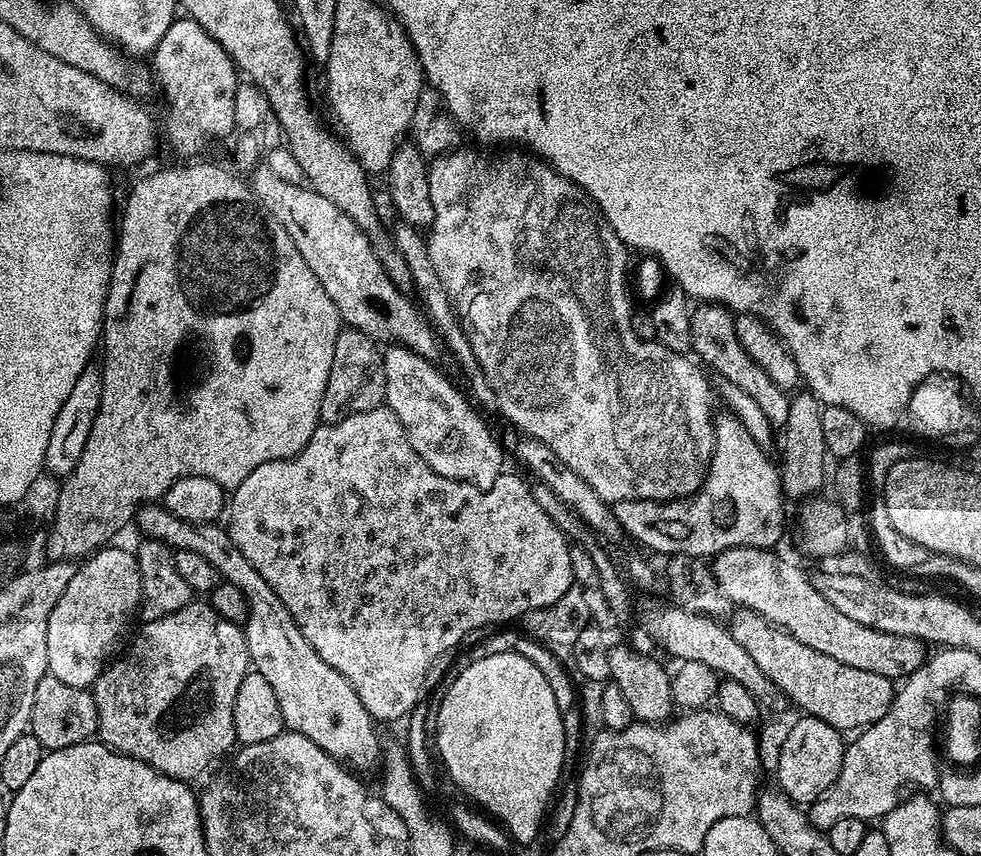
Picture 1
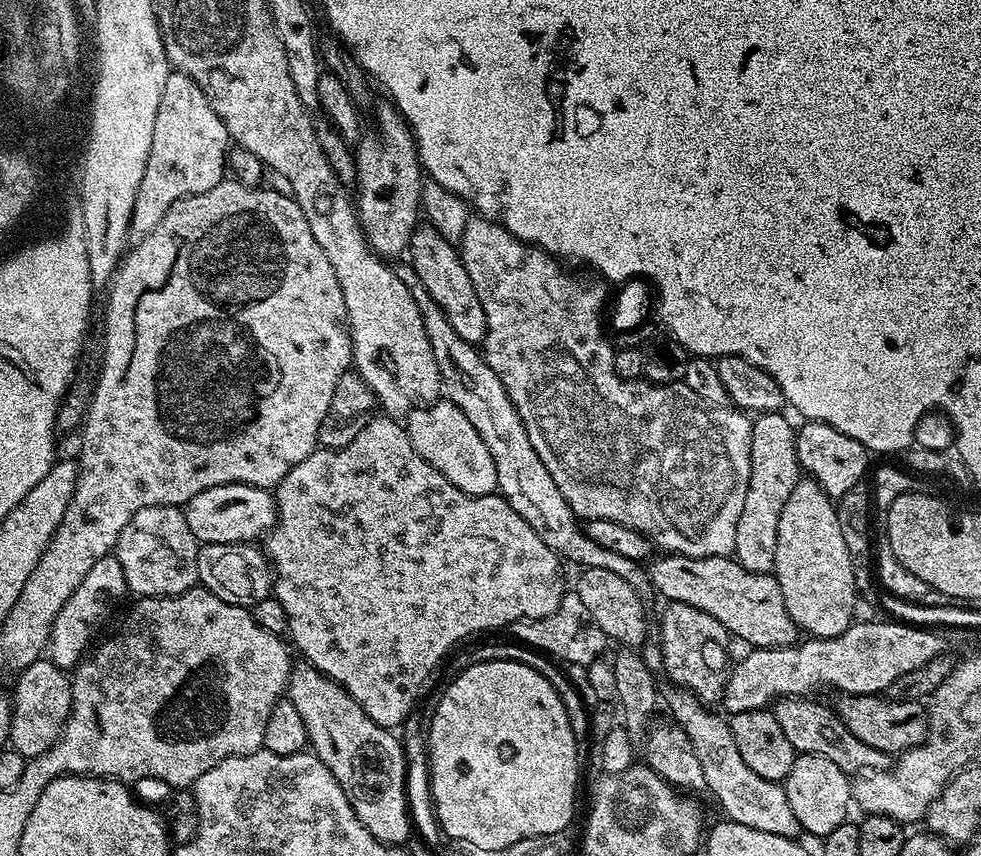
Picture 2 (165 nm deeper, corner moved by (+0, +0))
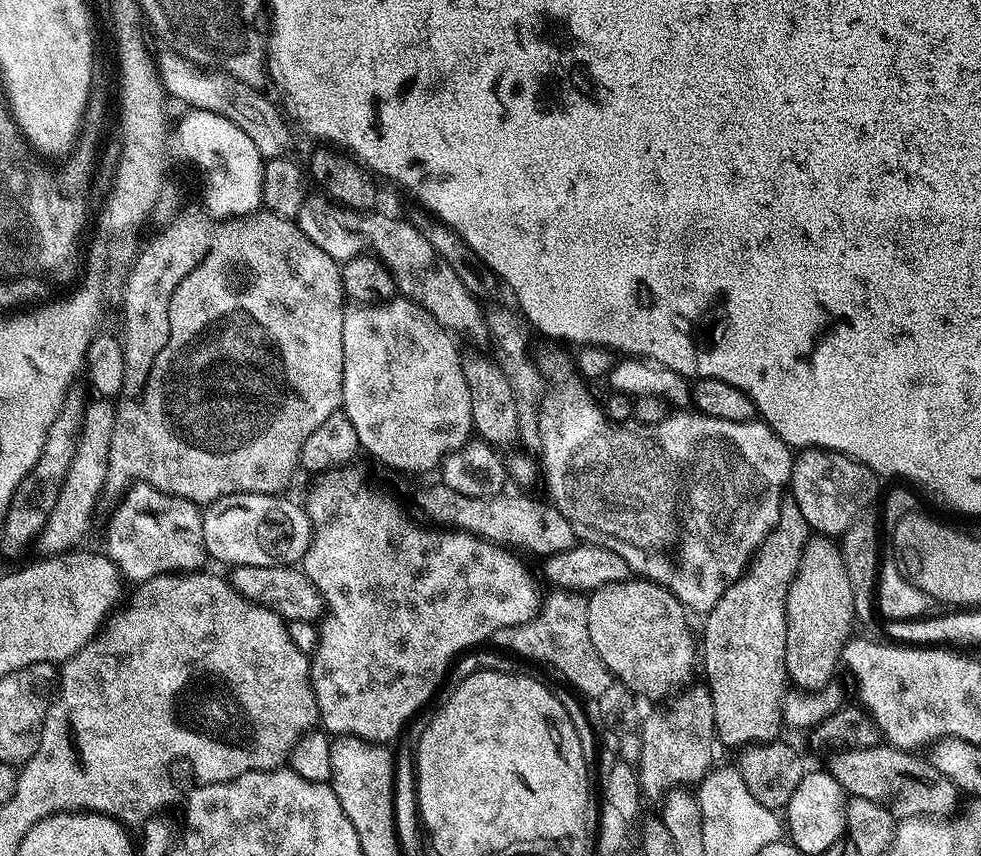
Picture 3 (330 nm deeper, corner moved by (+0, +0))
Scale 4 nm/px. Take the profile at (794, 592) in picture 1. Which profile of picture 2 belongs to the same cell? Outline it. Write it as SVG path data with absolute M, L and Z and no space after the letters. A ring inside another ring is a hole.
M658 556L647 565L646 571L649 585L655 591L657 588L665 596L665 601L698 606L698 610L718 618L718 622L722 622L724 629L735 639L737 636L745 640L752 648L784 648L787 644L797 643L798 629L786 610L775 575L748 572L732 556Z

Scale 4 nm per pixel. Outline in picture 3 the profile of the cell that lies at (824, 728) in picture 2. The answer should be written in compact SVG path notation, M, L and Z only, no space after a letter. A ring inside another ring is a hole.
M881 742L873 748L841 747L826 764L827 771L840 783L848 796L870 798L878 802L889 814L897 818L905 816L947 817L958 806L958 789L950 778L938 774L927 759L920 760L915 751L893 748L887 742Z

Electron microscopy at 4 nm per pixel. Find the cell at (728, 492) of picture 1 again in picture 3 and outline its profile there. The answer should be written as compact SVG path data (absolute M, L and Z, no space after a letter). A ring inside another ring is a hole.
M436 482L436 485L421 492L418 502L435 519L435 523L474 533L475 536L512 550L528 550L539 558L547 558L576 546L577 531L558 509L544 500L540 502L526 496L508 495L470 499L468 495L458 494L442 482Z

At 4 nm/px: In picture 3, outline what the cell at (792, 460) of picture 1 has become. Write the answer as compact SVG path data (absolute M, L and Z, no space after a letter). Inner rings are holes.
M813 535L805 542L786 594L786 670L793 685L802 690L819 690L833 681L836 664L838 668L844 647L853 635L855 618L854 590L850 590L839 543Z

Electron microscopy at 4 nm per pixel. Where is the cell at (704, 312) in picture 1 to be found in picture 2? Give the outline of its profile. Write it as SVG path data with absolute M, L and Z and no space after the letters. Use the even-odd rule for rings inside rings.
M783 411L762 412L752 420L750 434L750 486L746 490L746 502L734 530L734 558L748 572L772 572L774 550L778 546L778 518L782 518L782 506L802 478L802 469L796 453L796 428L784 417Z

